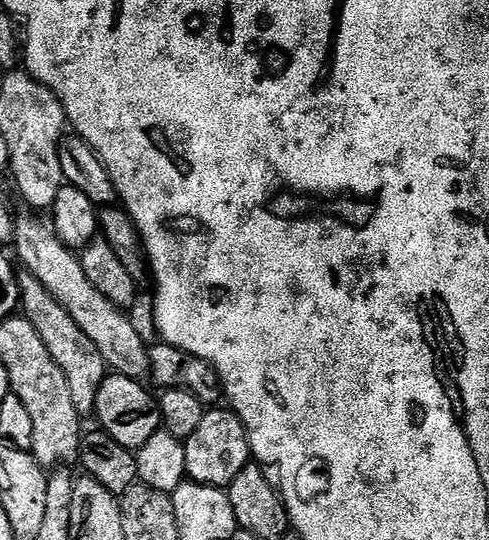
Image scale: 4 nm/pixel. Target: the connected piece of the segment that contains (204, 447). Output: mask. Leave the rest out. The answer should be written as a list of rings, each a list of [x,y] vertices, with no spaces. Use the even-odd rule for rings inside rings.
[[[214,406],[207,410],[204,418],[200,418],[200,426],[196,426],[196,431],[184,443],[186,445],[186,474],[195,484],[207,484],[213,488],[225,489],[232,482],[232,478],[236,478],[236,474],[240,474],[240,470],[244,470],[244,466],[252,460],[246,428],[237,414],[226,406]]]

